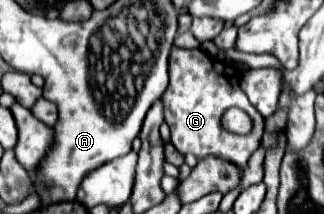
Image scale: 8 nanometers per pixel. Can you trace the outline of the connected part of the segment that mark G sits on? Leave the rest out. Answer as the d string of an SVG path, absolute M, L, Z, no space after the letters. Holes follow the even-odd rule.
M172 47L170 51L170 85L162 95L164 121L172 131L174 147L186 155L194 153L198 159L206 155L218 155L246 169L250 155L256 151L264 133L264 117L250 105L246 93L238 87L240 75L238 69L226 65L214 57L208 57L202 49L180 49ZM228 107L238 107L246 111L252 119L252 130L247 135L236 135L224 129L222 115Z

